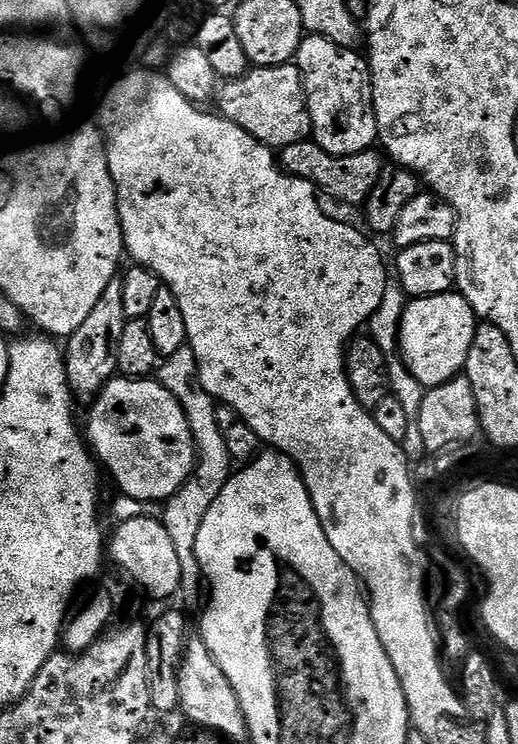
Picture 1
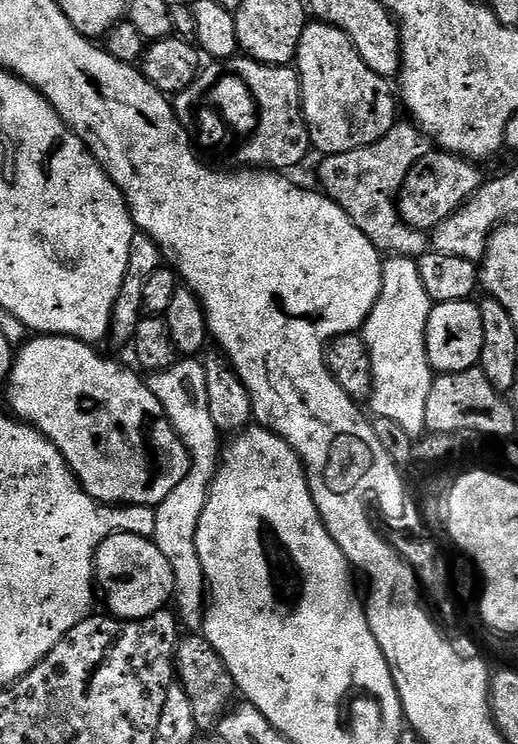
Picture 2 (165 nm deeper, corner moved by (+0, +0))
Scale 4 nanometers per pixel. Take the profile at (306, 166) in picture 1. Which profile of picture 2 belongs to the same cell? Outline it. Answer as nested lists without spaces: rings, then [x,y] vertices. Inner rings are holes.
[[[397,122],[370,146],[324,156],[320,164],[319,187],[348,215],[350,222],[354,222],[354,226],[358,226],[358,230],[370,238],[381,254],[419,258],[429,251],[429,233],[407,224],[396,209],[396,201],[402,182],[406,182],[412,167],[422,162],[422,158],[426,158],[433,148],[432,141],[421,128],[411,122]]]

